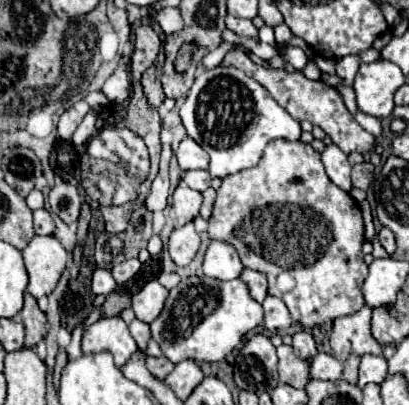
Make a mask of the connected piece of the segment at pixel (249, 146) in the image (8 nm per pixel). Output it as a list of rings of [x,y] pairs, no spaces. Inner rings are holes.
[[[227,67],[209,69],[195,79],[185,103],[181,105],[181,121],[187,129],[187,135],[209,153],[211,177],[221,179],[255,167],[271,139],[287,137],[295,141],[301,135],[299,121],[295,121],[281,105],[277,105],[263,85],[247,77],[241,69]]]

